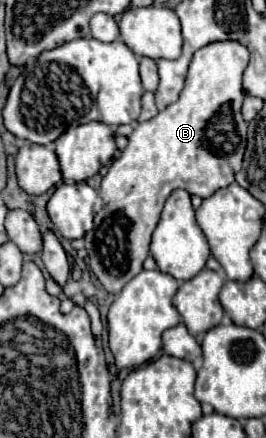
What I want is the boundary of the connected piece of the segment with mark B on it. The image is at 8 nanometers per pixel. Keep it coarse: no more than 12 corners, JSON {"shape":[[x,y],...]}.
{"shape":[[241,41],[195,51],[179,99],[101,179],[89,267],[119,293],[177,187],[209,197],[247,145]]}

